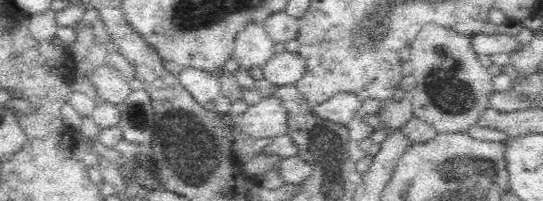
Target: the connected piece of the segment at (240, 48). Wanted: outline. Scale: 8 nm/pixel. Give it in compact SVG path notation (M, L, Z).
M249 21L234 38L234 56L239 68L251 72L260 69L262 64L275 54L274 42L267 34L265 27Z

